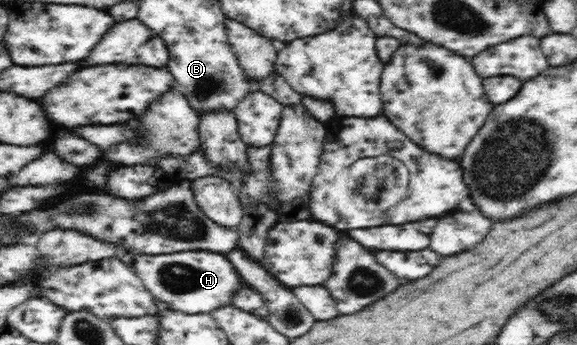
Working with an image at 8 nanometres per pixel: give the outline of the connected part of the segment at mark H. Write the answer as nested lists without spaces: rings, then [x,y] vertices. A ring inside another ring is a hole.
[[[178,251],[160,255],[125,253],[121,258],[131,266],[132,271],[136,272],[157,301],[187,314],[210,314],[219,307],[228,306],[232,301],[232,295],[246,285],[226,256],[212,251]]]

